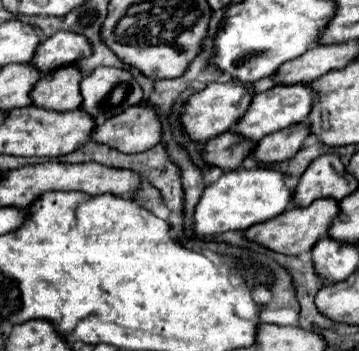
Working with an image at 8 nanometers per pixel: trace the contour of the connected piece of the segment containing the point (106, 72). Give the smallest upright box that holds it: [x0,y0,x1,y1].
[80,68,142,124]

